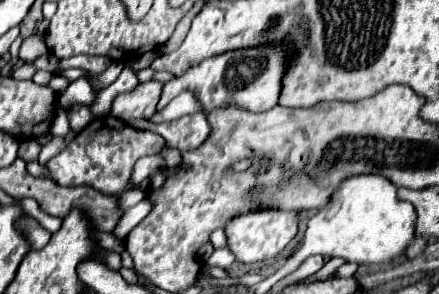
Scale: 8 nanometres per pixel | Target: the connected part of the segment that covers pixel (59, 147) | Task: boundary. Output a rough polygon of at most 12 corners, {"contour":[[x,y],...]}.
{"contour":[[70,131],[64,138],[53,136],[42,147],[39,163],[46,164],[66,148],[77,134]]}

